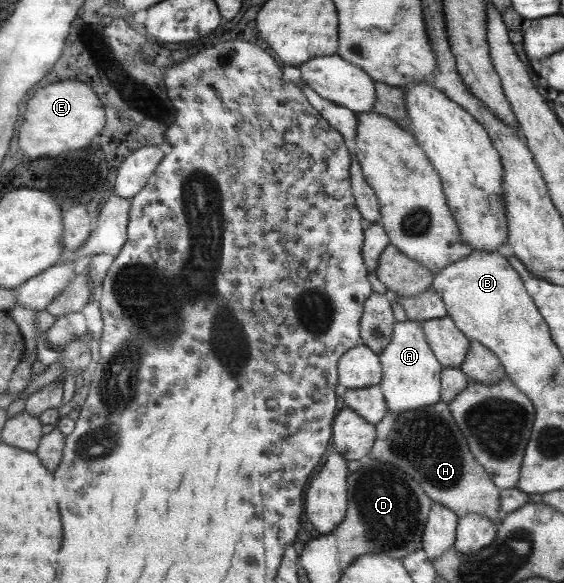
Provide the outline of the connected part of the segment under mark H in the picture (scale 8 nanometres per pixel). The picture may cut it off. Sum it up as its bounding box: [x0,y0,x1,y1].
[369,399,507,521]

